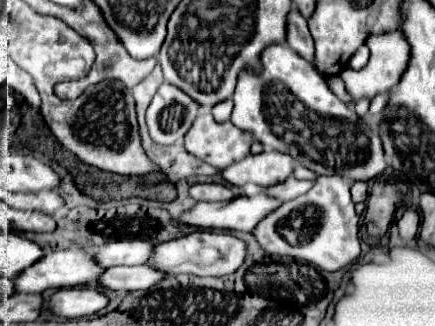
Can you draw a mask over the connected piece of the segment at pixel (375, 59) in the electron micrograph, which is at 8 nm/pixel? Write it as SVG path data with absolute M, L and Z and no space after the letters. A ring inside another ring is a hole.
M401 30L385 32L385 34L377 34L377 36L369 36L365 44L367 44L369 50L371 50L369 64L367 64L363 70L359 70L359 72L355 72L355 70L343 70L343 72L341 72L341 78L345 80L347 92L351 92L353 100L359 100L359 98L363 98L363 96L373 98L373 96L377 96L377 94L389 92L393 86L399 84L403 72L407 70L409 58L411 58L409 42L407 42L407 38L403 36Z

